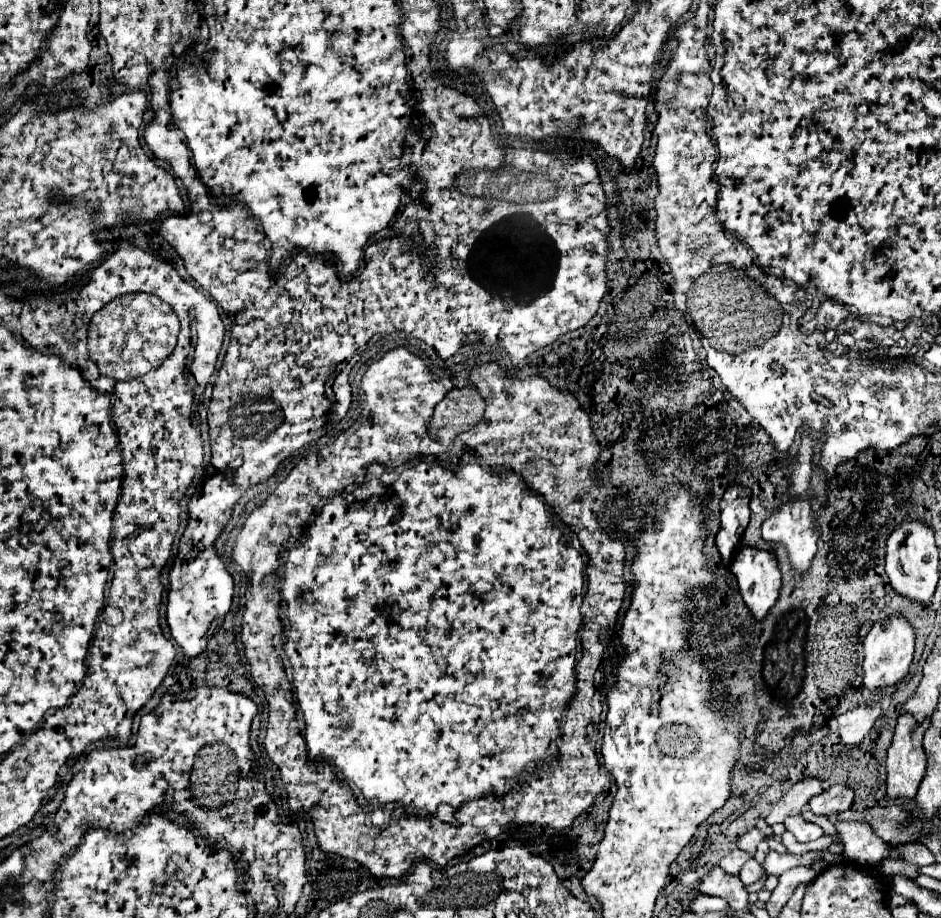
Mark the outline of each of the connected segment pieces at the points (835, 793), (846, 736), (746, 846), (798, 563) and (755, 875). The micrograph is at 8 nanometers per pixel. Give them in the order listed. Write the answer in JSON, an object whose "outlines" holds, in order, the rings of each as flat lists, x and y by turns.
{"outlines":[[[834,784,834,786,826,788,822,794,814,796,808,802,808,806,814,814,832,818,832,816,838,816,838,814,846,812,852,806,852,798,854,798,854,792,848,786]],[[880,704,858,706,842,716,838,716,838,736,844,746,858,746,864,736,872,730,876,718,880,716]],[[752,828,752,830,746,832,744,836,740,836,738,848,744,850,744,852,748,852,750,856,754,856,754,854,756,854,756,844,758,844,762,838,764,838,764,836,760,834,760,830,758,830,758,828]],[[794,502,776,510,762,524,762,538,764,542,782,544,786,548,792,570,802,576,810,570,812,558,816,554,818,530,812,526,814,518,810,502]],[[750,858,750,860,742,866,742,870,740,870,740,880,742,880,744,886,758,882,762,876,764,876,764,870,762,870,762,866,760,866,754,858]]]}

